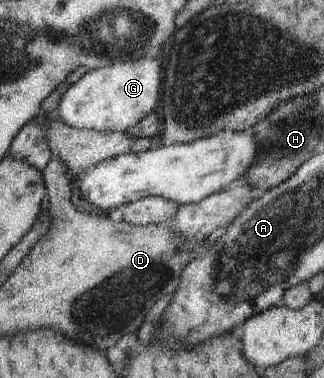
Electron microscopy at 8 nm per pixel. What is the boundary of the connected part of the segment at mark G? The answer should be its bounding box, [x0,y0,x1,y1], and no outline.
[54,57,163,132]

